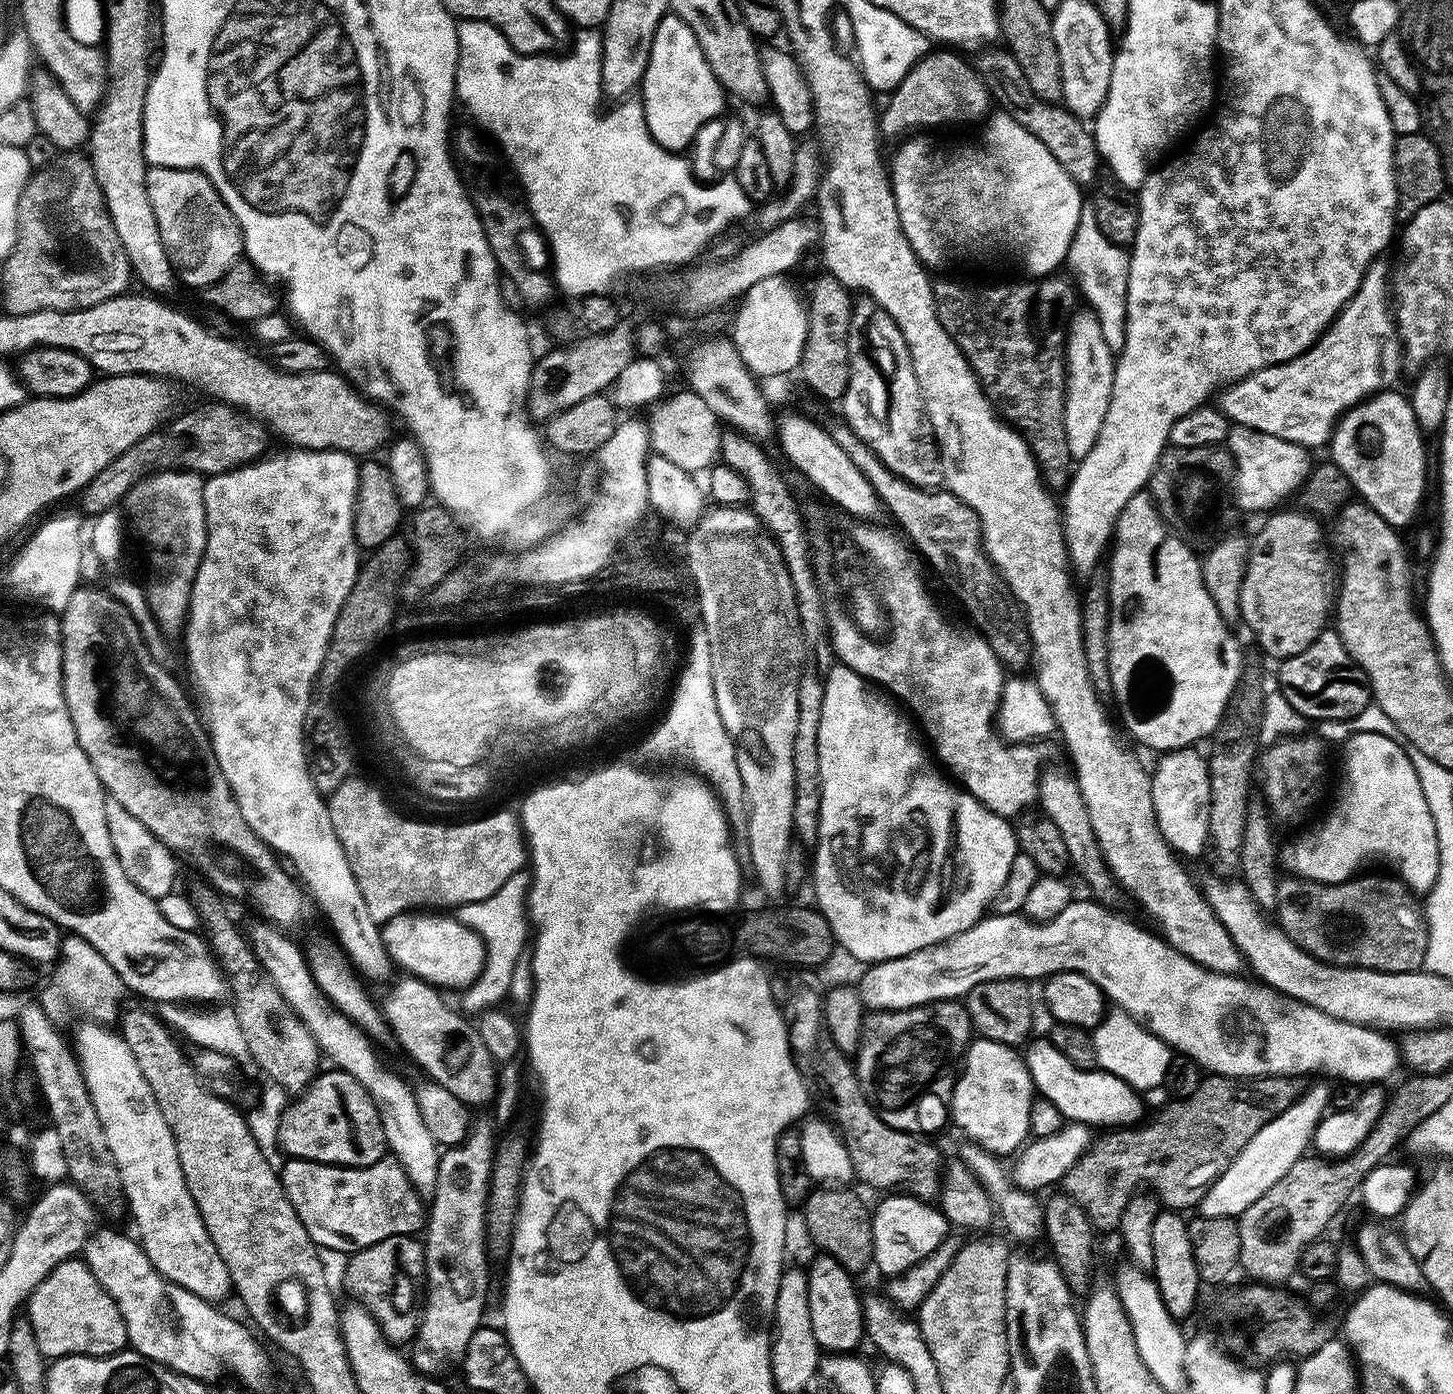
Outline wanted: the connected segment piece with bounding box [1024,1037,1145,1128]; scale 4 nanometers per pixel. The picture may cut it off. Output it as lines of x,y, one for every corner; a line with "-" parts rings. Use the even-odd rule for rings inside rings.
1047,1037
1035,1040
1027,1045
1029,1048
1024,1052
1033,1087
1043,1099
1053,1102
1065,1121
1091,1128
1125,1128
1135,1127
1145,1119
1141,1095
1129,1084
1105,1071
1078,1070

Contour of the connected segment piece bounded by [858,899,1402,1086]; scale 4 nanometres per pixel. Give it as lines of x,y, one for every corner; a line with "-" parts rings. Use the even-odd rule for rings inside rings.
1074,900
1066,910
1062,910
1062,914
1058,914
1053,920
1047,922
1033,922
1027,915
1019,914
1013,916
1001,916
999,914
989,915
987,918
981,919
979,924
976,924
970,930
966,930
962,934
958,934
952,940
947,940
944,944
937,944
935,948
922,950
921,952
915,952
909,956
903,956
900,960
886,960
883,964
878,964
867,969
868,972
861,978
860,984
858,983
858,991
865,1009
872,1012
896,1012
906,1011
911,1008
924,1007
927,1004
933,1004
936,1001
954,1000
959,1001
961,998
967,998
968,995
973,992
978,986
983,984
989,984
990,982
998,982
999,980
1022,980
1025,982
1033,982
1032,980
1043,981
1045,978
1051,978
1060,975
1061,972
1080,972
1086,978
1090,978
1094,983
1098,985
1101,992
1107,1001
1112,1001
1113,1005
1117,1009
1124,1009
1132,1016
1134,1021
1139,1023
1147,1031
1153,1033
1156,1037
1164,1040
1165,1043
1171,1045
1173,1049
1179,1050
1181,1048
1183,1055
1187,1059
1196,1061
1200,1065
1201,1069
1207,1070
1212,1074
1219,1074
1224,1077
1230,1077
1232,1079
1245,1080
1245,1079
1265,1079
1270,1076
1291,1076
1293,1078
1305,1078
1308,1074
1316,1074
1325,1070
1326,1073
1338,1078
1341,1076
1341,1081
1344,1081
1347,1085
1359,1085
1359,1086
1376,1086
1376,1083
1382,1082
1388,1079
1398,1068
1401,1060
1402,1064
1402,1052
1400,1052
1397,1046
1388,1038
1389,1035
1382,1033
1379,1029
1373,1027
1364,1027
1360,1025
1354,1025
1353,1023
1346,1023
1338,1021
1330,1015
1309,1006
1307,1004
1298,1003
1285,999
1280,993
1269,988
1268,985
1251,980
1244,980
1240,976
1223,976
1220,972
1209,972
1207,968
1201,968
1200,965
1195,964
1193,960
1185,958
1181,952
1175,952
1173,948
1168,945
1159,935
1151,936
1148,932
1143,932
1140,928
1135,928
1132,924
1127,924
1124,920
1119,920
1116,916
1111,916
1102,905
1096,902
1090,902
1088,900
-
1231,1012
1238,1014
1249,1014
1250,1017
1256,1018
1257,1024
1264,1029
1266,1036
1266,1060
1262,1056
1259,1044
1254,1040
1238,1040
1232,1041
1228,1037
1228,1015

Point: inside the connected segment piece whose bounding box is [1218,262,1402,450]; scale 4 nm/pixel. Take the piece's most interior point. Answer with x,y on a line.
1358,355

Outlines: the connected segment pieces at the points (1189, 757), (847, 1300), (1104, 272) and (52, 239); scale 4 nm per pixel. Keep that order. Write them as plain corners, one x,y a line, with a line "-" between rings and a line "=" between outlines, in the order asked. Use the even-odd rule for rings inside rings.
1183,748
1181,752
1169,752
1161,755
1159,757
1160,769
1152,776
1156,824
1164,835
1164,841
1168,843
1168,847
1181,857
1200,856
1204,852
1204,847
1208,848
1210,844
1211,776
1208,773
1209,761
1203,755
1200,757
1198,753
1196,748
=
817,1255
812,1268
807,1269
808,1285
810,1286
810,1318
814,1322
814,1338
818,1338
818,1346
828,1354
852,1354
855,1348
866,1340
866,1304
860,1301
860,1292
856,1289
853,1273
848,1272
842,1262
832,1256
=
1085,207
1084,213
1082,214
1082,218
1080,219
1080,225
1078,226
1078,230
1076,231
1076,240
1072,243
1072,251
1070,253
1070,264
1073,264
1074,267
1077,268
1081,273
1078,276
1078,280
1080,282
1080,288
1078,284
1078,290
1082,292
1083,296
1088,300
1089,307
1092,307
1096,313
1096,315
1100,318
1100,325
1102,326
1105,332
1105,340
1107,342
1107,346
1114,354
1119,354
1124,351
1125,348
1125,326
1127,324
1128,317
1128,294
1129,294
1129,278
1130,278
1130,256
1127,251
1121,245
1115,244
1112,240
1108,240
1106,238
1106,234
1102,234
1102,230
1098,226
1098,218
1096,217
1096,212
1092,207
=
79,151
57,155
48,168
29,179
20,199
20,243
3,261
5,313
25,316
35,312
81,312
125,295
134,284
132,263
108,215
104,191
87,155

